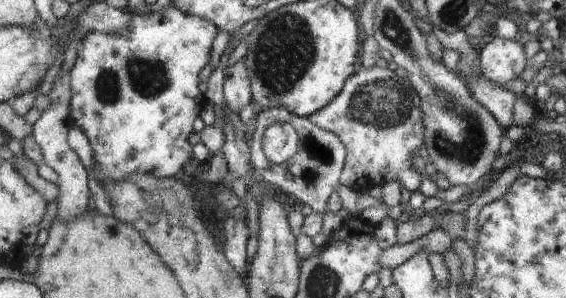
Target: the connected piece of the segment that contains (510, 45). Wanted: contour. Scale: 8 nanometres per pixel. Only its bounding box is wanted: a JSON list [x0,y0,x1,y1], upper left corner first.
[479,37,526,85]

